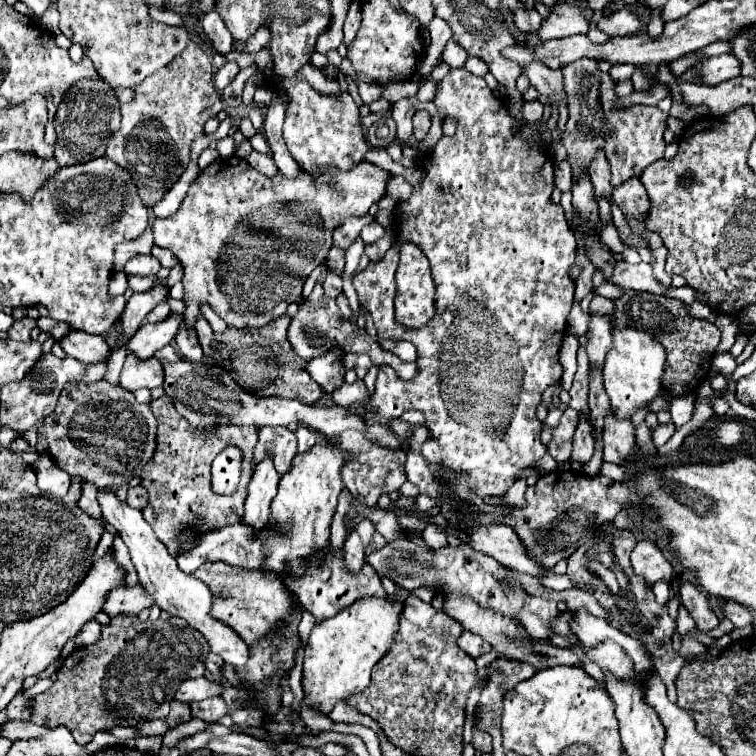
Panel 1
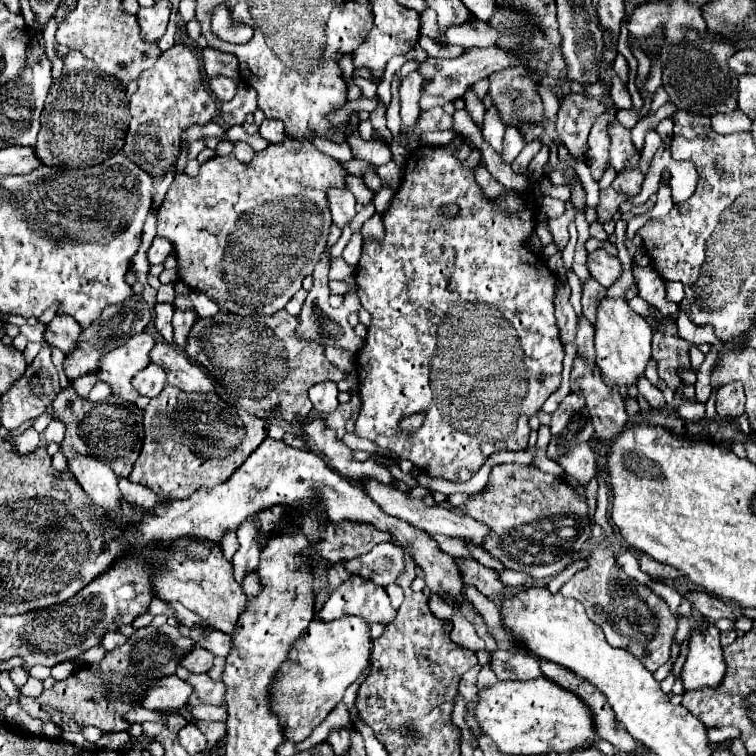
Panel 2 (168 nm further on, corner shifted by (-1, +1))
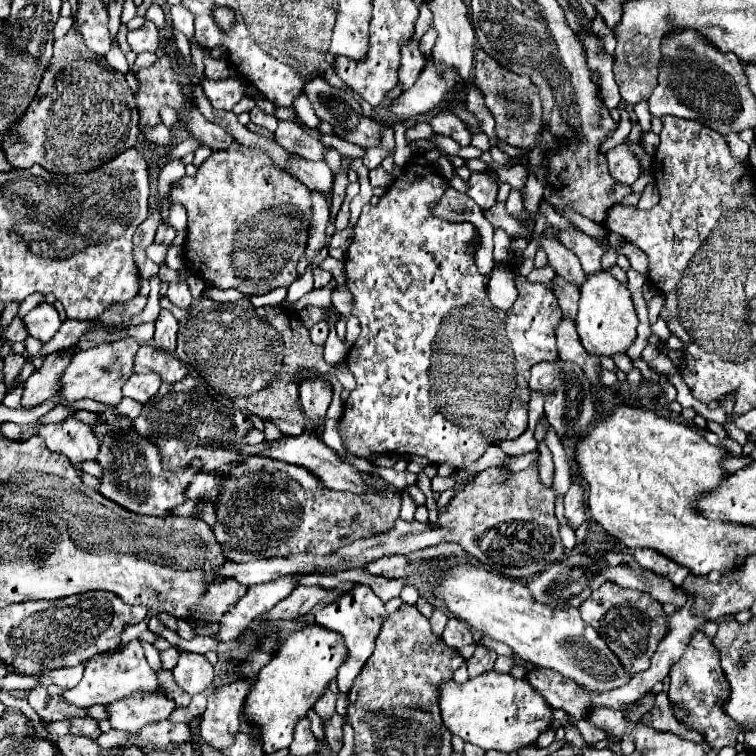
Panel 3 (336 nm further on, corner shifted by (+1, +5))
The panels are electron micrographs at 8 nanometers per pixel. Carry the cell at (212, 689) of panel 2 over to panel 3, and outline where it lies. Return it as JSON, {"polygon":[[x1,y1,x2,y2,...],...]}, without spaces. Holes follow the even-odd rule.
{"polygon":[[184,649,172,673,174,673,176,683,190,695,202,693,212,683,212,677,214,677,214,669,204,655,190,653]]}

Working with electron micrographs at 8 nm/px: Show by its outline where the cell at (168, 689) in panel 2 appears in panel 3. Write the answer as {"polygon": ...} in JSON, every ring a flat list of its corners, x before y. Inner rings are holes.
{"polygon":[[138,639,130,641,120,653,112,653,108,657,102,657,102,655,96,655,90,659,90,663,86,665,86,671,84,671,84,677,82,681,72,687,72,689,66,689,62,693,62,701,66,703,72,703,76,707,90,707,90,705,108,705,110,701,116,701,116,699,122,699,126,695,132,695,132,693,140,693,140,695,148,695,148,693,154,693,160,689,160,683,158,683,158,677,156,673,150,669,146,657,144,657,144,649,140,645]]}

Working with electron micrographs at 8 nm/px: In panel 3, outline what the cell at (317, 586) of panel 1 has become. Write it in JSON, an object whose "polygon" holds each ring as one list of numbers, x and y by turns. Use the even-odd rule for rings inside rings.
{"polygon":[[356,585,352,591,340,595,334,603,326,605,324,609,320,609,316,613,316,623,328,631,340,633,340,637,344,637,344,645,348,649,348,661,344,661,344,665,340,665,340,669,338,669,338,689,342,693,350,691,352,681,356,679,356,675,360,673,360,669,372,655,374,641,376,641,386,617,388,617,388,613,384,609,384,603,372,593,372,589,368,585]]}

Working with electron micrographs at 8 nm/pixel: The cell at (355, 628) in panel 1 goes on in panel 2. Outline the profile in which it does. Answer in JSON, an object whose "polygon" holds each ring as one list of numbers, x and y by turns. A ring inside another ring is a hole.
{"polygon":[[342,617,336,621,312,619,302,639,294,645,286,665,276,675,272,687,272,711,284,725,286,739,304,741,342,701,348,685,356,683,370,667,372,639,370,625,362,617]]}

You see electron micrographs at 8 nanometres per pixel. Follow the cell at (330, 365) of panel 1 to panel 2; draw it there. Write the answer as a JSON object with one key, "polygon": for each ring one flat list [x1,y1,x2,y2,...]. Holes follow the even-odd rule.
{"polygon":[[324,381,324,383,316,383,310,391,310,401,314,403,314,409,320,415,328,415,332,411,336,411,338,403,338,387,334,381]]}

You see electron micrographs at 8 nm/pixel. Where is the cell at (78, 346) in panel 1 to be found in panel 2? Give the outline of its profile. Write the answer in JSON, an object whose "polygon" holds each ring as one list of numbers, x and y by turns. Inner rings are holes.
{"polygon":[[54,317,48,325,46,341,64,353,72,353,74,345,78,343,78,333,82,333,82,327,72,317]]}

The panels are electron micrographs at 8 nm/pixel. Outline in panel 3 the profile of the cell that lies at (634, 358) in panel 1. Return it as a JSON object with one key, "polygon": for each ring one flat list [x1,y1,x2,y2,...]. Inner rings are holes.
{"polygon":[[608,271,588,275,584,287,580,287,578,315,576,315,576,333,584,349,592,355,612,357,614,353,626,353,636,339,638,317,630,297,630,291,616,281]]}

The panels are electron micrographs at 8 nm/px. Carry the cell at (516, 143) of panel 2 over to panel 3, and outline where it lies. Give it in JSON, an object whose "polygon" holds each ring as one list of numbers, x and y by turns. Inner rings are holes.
{"polygon":[[494,171,470,175,466,195,474,199,482,209,488,209,496,203,496,193,498,193,498,175]]}

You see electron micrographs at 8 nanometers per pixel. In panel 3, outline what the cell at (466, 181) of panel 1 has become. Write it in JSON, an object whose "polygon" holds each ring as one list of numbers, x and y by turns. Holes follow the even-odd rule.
{"polygon":[[410,163,402,177,390,185,390,189,380,197,376,205,364,205,362,213,358,217,358,223,354,225,354,239,348,249,346,257,346,287,350,289,354,297,354,309,352,315,358,317,362,333,352,345,346,365,350,373,356,379,356,389,350,393,350,397,344,401,342,417,338,423,342,443,346,451,354,457,362,457,370,463,374,463,374,455,384,455,384,453,398,453,398,455,422,455,428,457,434,463,444,463,450,461,456,467,466,467,472,465,474,461,480,459,480,455,498,441,508,441,520,437,526,427,528,427,528,399,530,399,530,389,528,389,528,373,530,367,540,363,540,361,556,361,558,359,558,349,556,349,556,335,554,329,560,323,562,311,558,307,558,301,548,285,540,283,528,283,526,277,516,275,516,287,520,291,516,303,512,309,502,311,492,307,486,295,486,279,478,273,474,257,466,251,468,243,476,237,476,227,468,221,464,223,450,223,446,219,438,219,432,213,434,203,440,201,442,193,446,189,446,179,440,175,432,173,430,167,424,167,420,163]]}

